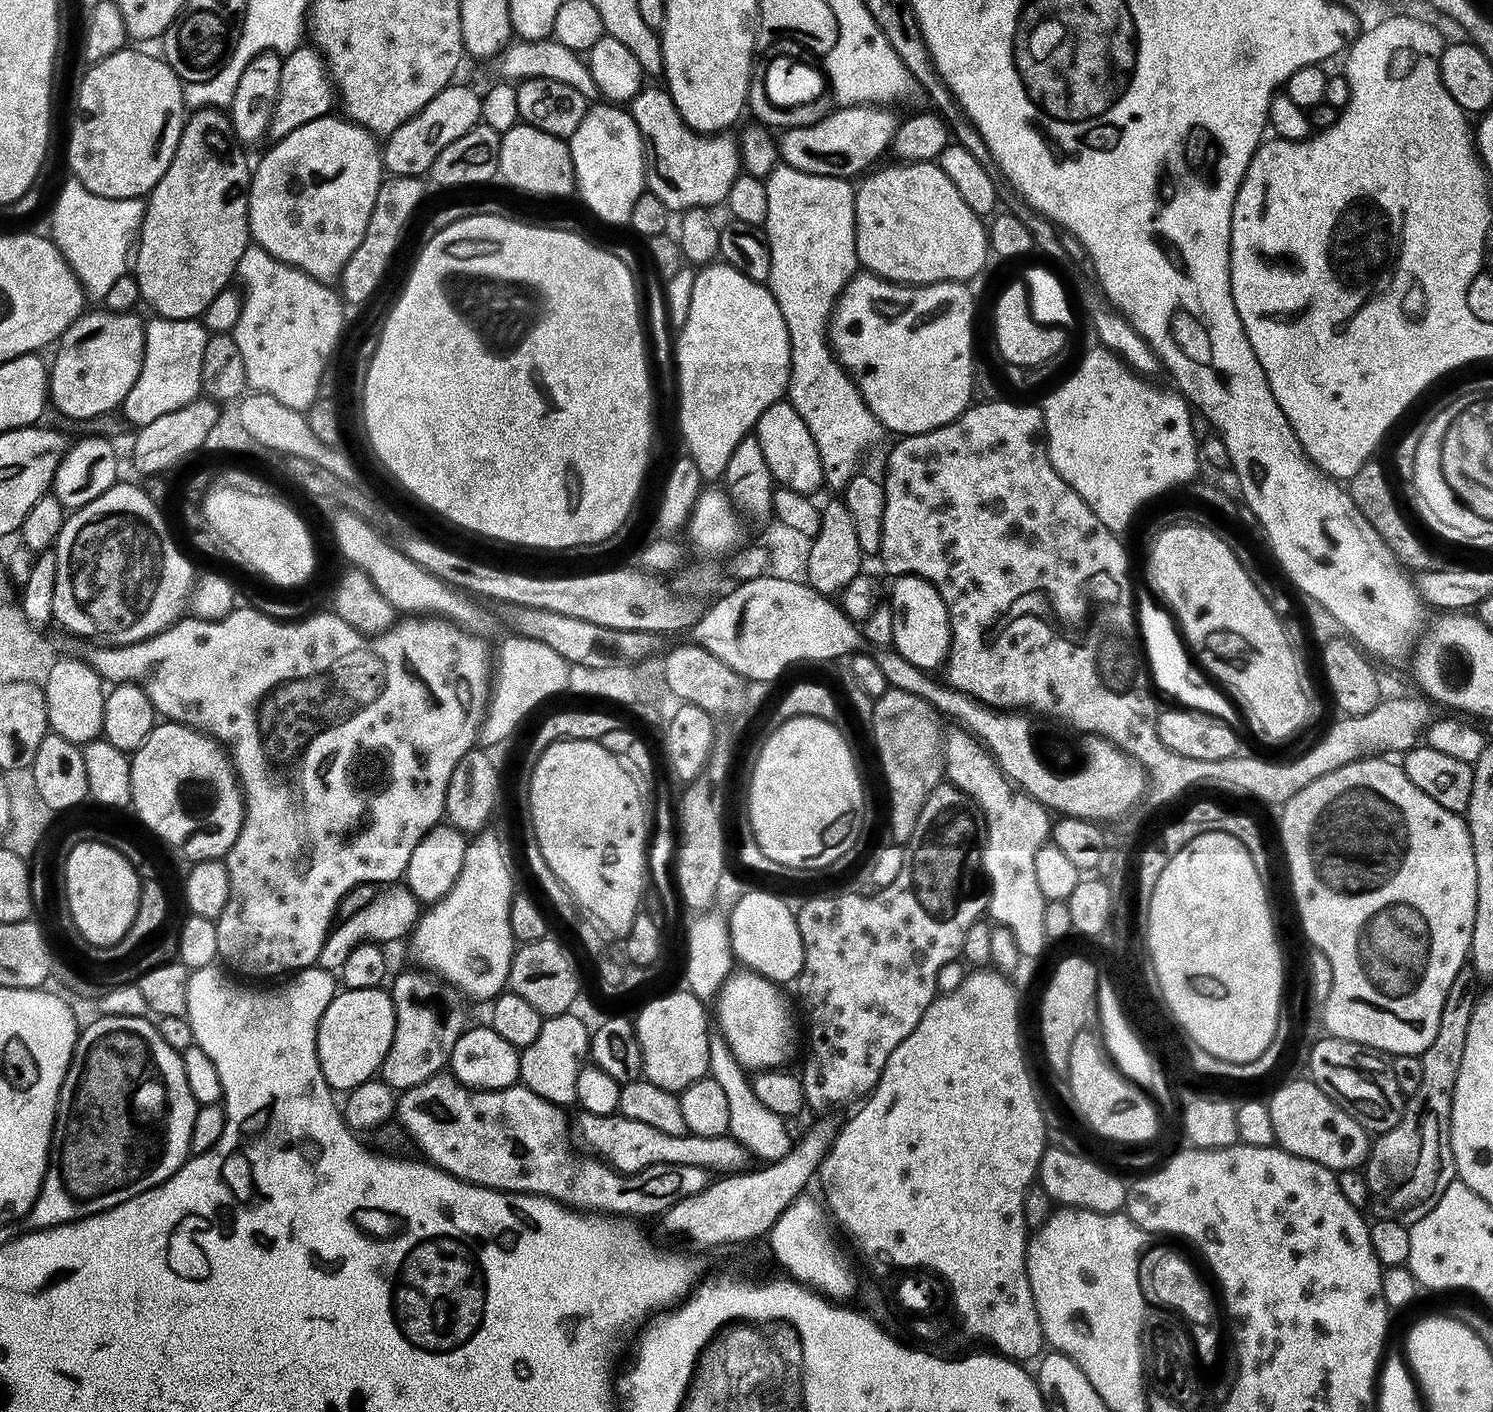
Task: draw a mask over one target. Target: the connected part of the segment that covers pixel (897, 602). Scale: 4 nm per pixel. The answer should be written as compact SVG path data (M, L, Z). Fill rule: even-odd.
M897 576L891 583L890 603L894 614L891 647L914 666L925 670L939 669L948 658L948 647L952 641L948 611L946 602L942 602L942 594L938 594L935 586L921 576Z

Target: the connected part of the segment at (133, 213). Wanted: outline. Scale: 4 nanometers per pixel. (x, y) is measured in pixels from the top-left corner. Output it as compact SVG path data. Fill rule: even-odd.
M68 178L68 181L63 184L62 190L58 194L53 212L50 212L51 240L56 248L59 249L61 256L63 256L66 262L71 267L74 267L76 276L85 283L87 283L86 281L91 282L94 286L100 283L98 288L103 293L106 290L110 290L110 286L122 275L125 275L127 271L134 240L134 231L139 229L141 218L144 217L144 210L145 205L141 199L102 198L100 195L90 194L89 191L86 191L80 180Z

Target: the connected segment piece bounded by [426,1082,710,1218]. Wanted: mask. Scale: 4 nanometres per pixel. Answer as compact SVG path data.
M519 1082L498 1090L468 1088L465 1084L458 1088L468 1089L468 1094L474 1094L474 1098L470 1098L470 1104L468 1104L470 1108L466 1108L464 1114L456 1114L452 1118L474 1116L474 1120L468 1124L464 1124L464 1120L454 1120L452 1128L456 1128L456 1132L460 1134L466 1134L470 1142L468 1146L434 1146L429 1143L426 1152L430 1155L431 1163L459 1180L465 1180L483 1188L493 1188L499 1192L521 1192L545 1196L581 1214L611 1214L616 1218L659 1217L667 1208L674 1206L690 1194L698 1194L710 1183L710 1173L707 1168L663 1164L650 1166L646 1170L635 1172L632 1176L625 1176L623 1172L616 1171L611 1164L591 1154L581 1154L579 1151L576 1153L572 1149L574 1136L570 1131L570 1116L568 1120L567 1114L564 1113L567 1111L561 1105L546 1102L546 1098L538 1098L534 1090L525 1088Z

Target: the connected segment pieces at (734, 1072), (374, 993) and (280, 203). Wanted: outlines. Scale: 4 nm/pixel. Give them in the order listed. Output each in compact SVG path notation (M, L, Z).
M719 1030L713 1031L708 1038L710 1046L710 1058L708 1059L708 1076L726 1093L726 1103L730 1105L730 1126L729 1133L735 1138L744 1149L757 1161L771 1162L780 1160L792 1148L794 1136L788 1133L785 1117L774 1114L774 1110L766 1110L754 1094L752 1081L749 1073L737 1063L730 1046L724 1035Z
M383 987L337 991L330 1006L326 1006L316 1031L316 1053L328 1087L346 1094L354 1086L373 1079L386 1054L392 1051L395 1025L392 998Z
M336 114L319 116L316 120L306 122L302 126L287 129L281 136L284 137L257 164L256 162L254 164L248 190L248 231L255 247L266 250L274 259L280 260L292 268L301 268L307 276L314 277L320 284L335 285L339 281L341 272L344 271L346 262L354 254L354 250L360 245L366 234L366 226L370 222L370 214L374 210L376 195L382 183L382 175L380 176L380 172L382 173L381 153L378 148L376 152L376 144L372 141L375 140L373 133L347 118L339 120Z

